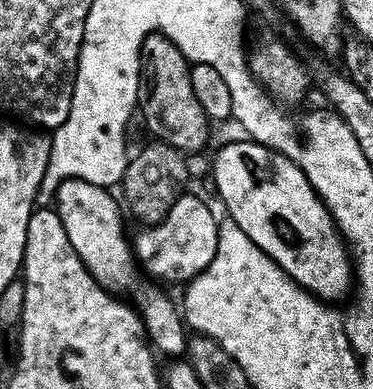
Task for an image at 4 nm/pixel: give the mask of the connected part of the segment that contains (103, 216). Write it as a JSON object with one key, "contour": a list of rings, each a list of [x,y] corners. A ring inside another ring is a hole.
{"contour":[[[66,179],[58,184],[56,190],[54,209],[58,220],[62,220],[62,228],[66,228],[66,236],[70,240],[70,248],[78,252],[90,276],[94,276],[98,285],[117,296],[132,293],[131,305],[144,322],[149,343],[161,355],[169,354],[169,359],[179,359],[186,350],[186,323],[181,315],[181,307],[175,301],[172,303],[172,298],[166,291],[159,290],[164,288],[151,281],[140,282],[141,271],[134,257],[134,246],[130,241],[130,234],[128,238],[124,231],[124,218],[120,215],[121,203],[118,198],[116,203],[112,192],[107,186]]]}

